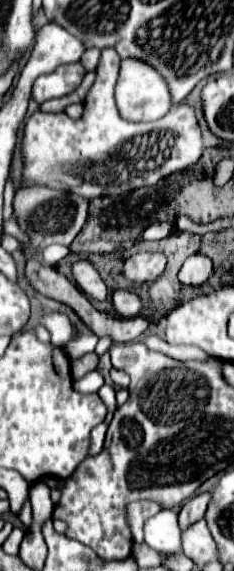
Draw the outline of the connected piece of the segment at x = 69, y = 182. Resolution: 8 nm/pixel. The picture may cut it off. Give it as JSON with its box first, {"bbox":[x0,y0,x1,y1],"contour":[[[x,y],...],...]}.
{"bbox":[22,47,204,199],"contour":[[[108,47],[102,51],[102,59],[98,63],[98,77],[86,95],[84,103],[84,115],[82,119],[74,121],[66,113],[44,113],[38,111],[26,121],[26,131],[24,131],[24,143],[22,143],[22,153],[24,153],[24,179],[34,181],[36,185],[46,185],[46,187],[60,187],[74,191],[76,195],[94,199],[100,195],[120,195],[122,191],[132,191],[144,185],[154,185],[158,179],[164,179],[166,175],[172,175],[174,171],[186,169],[190,163],[196,163],[200,155],[204,153],[204,141],[202,141],[202,129],[196,119],[196,109],[188,103],[178,103],[174,105],[162,119],[154,123],[134,123],[126,121],[120,117],[116,109],[116,99],[114,99],[114,87],[120,75],[120,55]]]}

